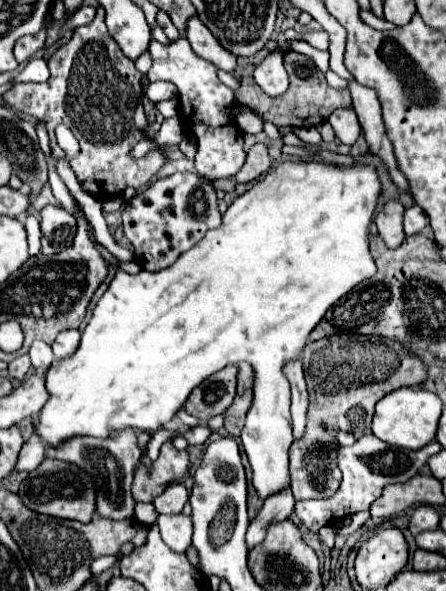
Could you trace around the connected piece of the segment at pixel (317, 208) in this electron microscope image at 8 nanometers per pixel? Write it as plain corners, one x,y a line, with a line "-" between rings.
284,161
278,165
278,169
270,171
264,179
256,181
252,185
252,189
248,189
244,195
236,197
234,203
224,213
222,225
218,229
206,233
206,237
200,243
196,243
190,251
182,253
170,269
156,271
156,273
140,271
138,275
128,275
118,267
118,259
112,257
102,245
98,245
104,259
110,261
110,265
116,269
116,277
112,279
110,287
100,297
98,305
94,307
92,319
88,321
86,329
82,331
78,349
70,357
56,359
50,365
50,369
46,371
46,389
50,393
50,399
46,401
46,405
42,407
38,417
34,419
34,429
36,429
38,437
46,445
58,447
58,445
62,445
62,441
68,441
70,437
88,435
88,437
106,439
106,437
110,437
110,433
120,433
124,429
140,429
146,433
156,433
162,425
166,425
176,415
176,411
184,405
184,401
188,399
192,389
198,387
204,379
208,379
212,373
220,371
222,367
226,367
230,363
248,361
254,369
254,399
252,399
252,407
246,413
246,425
240,433
240,439
242,439
242,445
244,445
246,455
252,465
252,473
254,473
252,483
258,491
258,497
262,497
262,499
286,489
290,485
288,449
292,445
292,425
290,425
290,383
288,383
282,367
300,357
300,351
304,349
310,331
320,323
320,319
326,315
326,311
340,297
344,297
354,285
358,285
360,281
364,281
376,273
376,265
374,265
374,259
370,257
370,249
368,249
368,227
372,221
374,209
378,205
380,193
382,193
382,183
378,179
376,167
372,167
372,165
328,165
328,163
320,163
320,161
306,161
306,163
304,161
300,161
300,163

